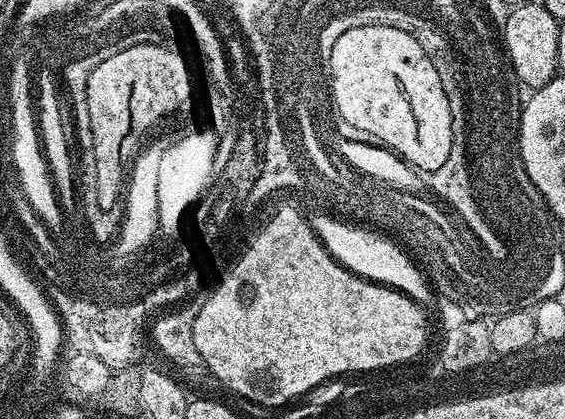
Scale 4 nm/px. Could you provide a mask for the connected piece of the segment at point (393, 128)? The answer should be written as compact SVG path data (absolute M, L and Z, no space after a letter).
M374 21L367 27L359 27L349 29L348 32L341 34L335 43L331 44L332 61L331 61L331 97L335 105L335 109L340 120L343 119L351 127L356 127L364 136L370 137L372 140L378 141L382 146L392 150L404 163L412 168L418 169L420 172L434 173L441 172L442 166L445 165L446 158L450 153L450 107L449 99L446 97L445 89L442 88L442 79L438 76L437 69L434 68L433 61L427 56L421 45L407 32L401 29L393 28L388 25L382 25L379 21Z

